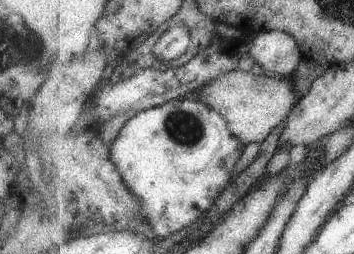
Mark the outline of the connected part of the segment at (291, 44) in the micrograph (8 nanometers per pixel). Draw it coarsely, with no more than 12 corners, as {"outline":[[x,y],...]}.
{"outline":[[282,30],[246,33],[265,73],[292,77],[305,58]]}

